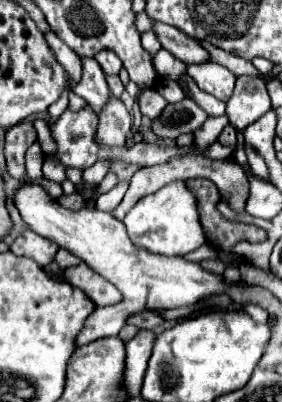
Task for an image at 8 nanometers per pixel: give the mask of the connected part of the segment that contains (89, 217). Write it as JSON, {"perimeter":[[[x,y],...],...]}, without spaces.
{"perimeter":[[[36,182],[20,186],[16,194],[16,208],[20,210],[30,230],[56,242],[60,248],[68,248],[72,254],[80,256],[92,270],[110,280],[124,296],[120,304],[108,308],[96,308],[88,316],[84,328],[78,332],[74,340],[76,346],[84,346],[100,338],[118,336],[120,328],[126,324],[126,318],[134,312],[188,306],[204,296],[224,294],[230,288],[230,284],[226,284],[222,276],[202,270],[200,264],[196,262],[186,262],[180,256],[152,254],[140,246],[134,246],[132,240],[128,238],[126,226],[116,218],[112,218],[108,212],[100,212],[96,208],[82,208],[78,212],[72,212],[62,208]]]}

